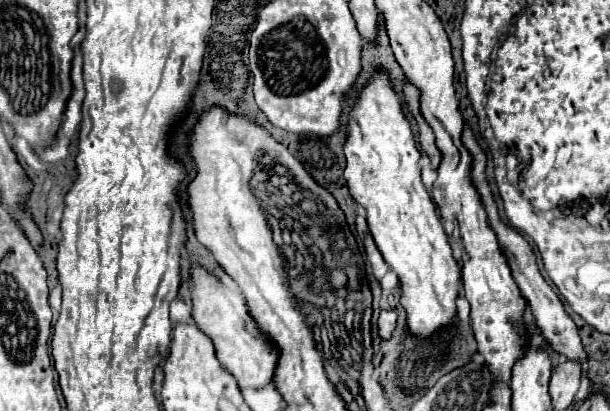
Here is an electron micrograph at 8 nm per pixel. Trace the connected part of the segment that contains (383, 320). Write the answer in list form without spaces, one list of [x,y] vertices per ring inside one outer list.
[[[382,311],[378,317],[378,335],[382,339],[388,339],[396,325],[396,311]]]

